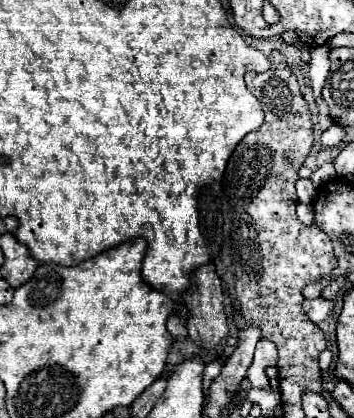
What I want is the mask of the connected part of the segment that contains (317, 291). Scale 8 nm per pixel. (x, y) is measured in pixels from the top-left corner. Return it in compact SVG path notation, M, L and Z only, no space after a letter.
M321 278L321 280L317 282L309 283L309 286L303 288L303 296L305 296L305 298L317 298L317 296L321 296L321 290L323 290L329 282L330 279Z

